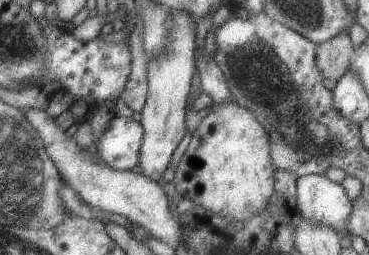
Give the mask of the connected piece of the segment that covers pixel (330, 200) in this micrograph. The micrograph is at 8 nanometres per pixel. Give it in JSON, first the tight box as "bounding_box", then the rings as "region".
{"bounding_box":[296,175,352,237],"region":[[[302,175],[296,179],[296,209],[300,211],[300,215],[306,219],[314,219],[330,225],[340,237],[346,235],[346,231],[342,231],[342,223],[350,213],[350,207],[352,207],[352,201],[344,193],[344,189],[328,181],[326,175]]]}

